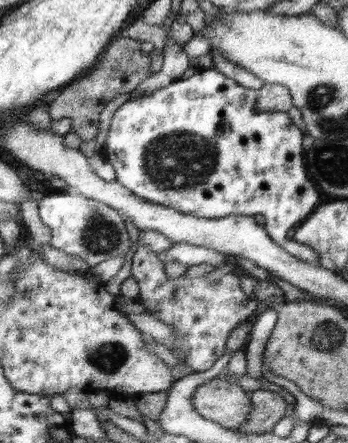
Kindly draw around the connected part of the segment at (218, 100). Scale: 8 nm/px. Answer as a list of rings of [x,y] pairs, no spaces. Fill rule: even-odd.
[[[215,68],[207,70],[198,70],[190,77],[177,79],[175,82],[151,93],[149,96],[143,96],[135,100],[129,99],[123,105],[119,106],[113,117],[111,118],[111,125],[107,138],[105,138],[105,146],[103,148],[103,155],[109,163],[113,165],[116,174],[116,181],[129,189],[135,196],[139,196],[147,201],[155,204],[162,204],[167,208],[172,208],[177,212],[182,212],[189,216],[197,216],[199,218],[223,218],[233,214],[241,214],[243,216],[255,216],[261,214],[267,219],[265,225],[269,236],[289,252],[295,255],[295,258],[301,258],[309,264],[317,264],[319,266],[319,255],[309,247],[309,245],[302,245],[297,241],[293,241],[289,236],[289,230],[293,230],[295,226],[299,226],[316,208],[319,204],[320,190],[309,172],[307,172],[306,153],[302,148],[302,141],[304,132],[298,128],[291,118],[284,112],[262,111],[257,108],[257,90],[245,88],[238,82],[235,82],[231,77],[225,76]]]

